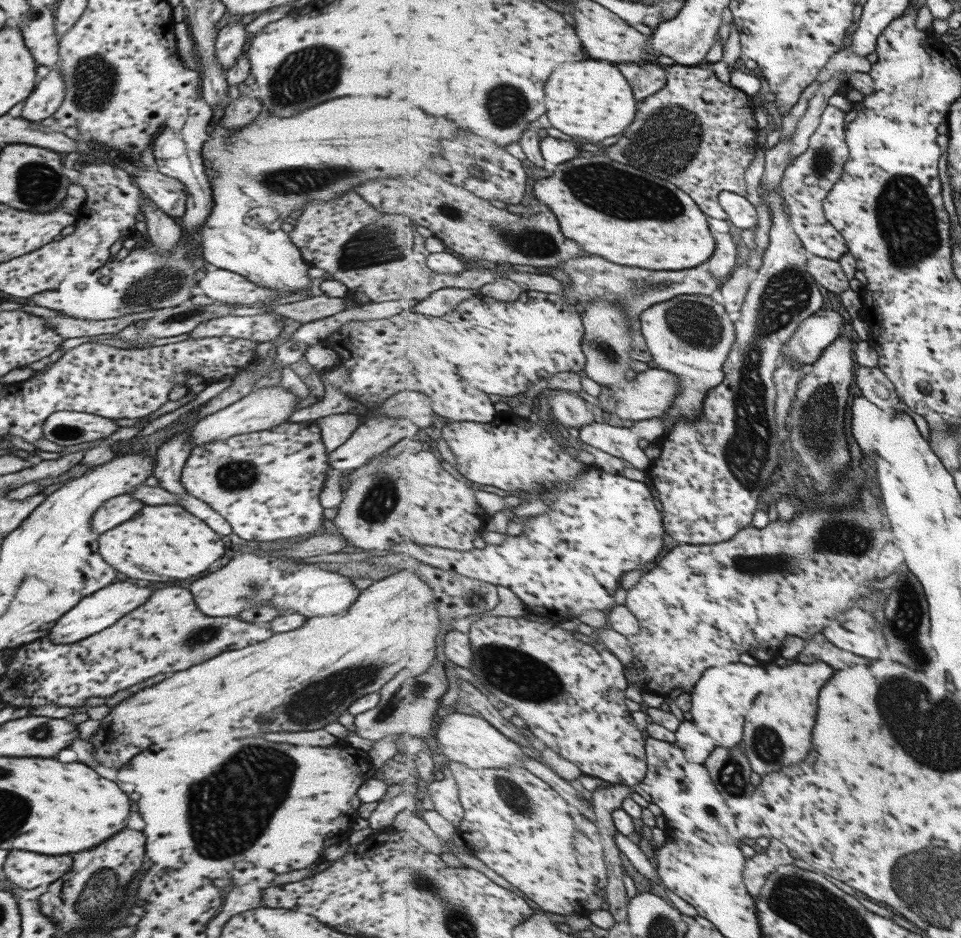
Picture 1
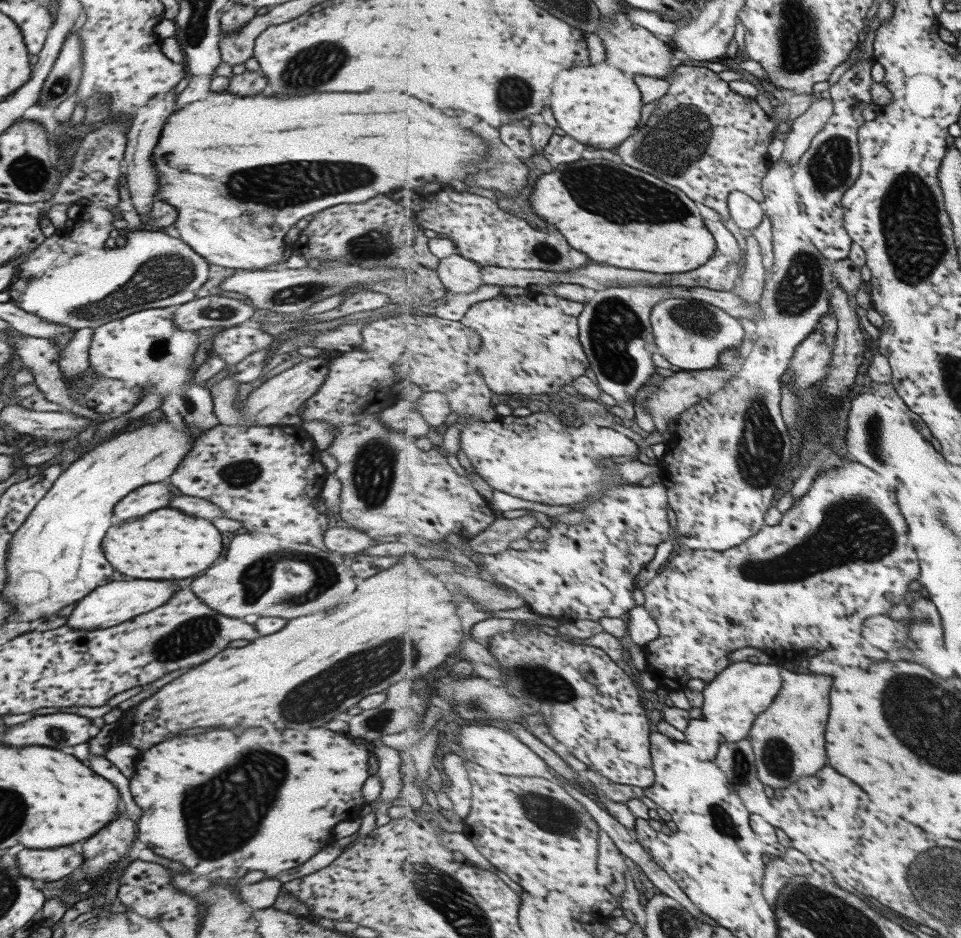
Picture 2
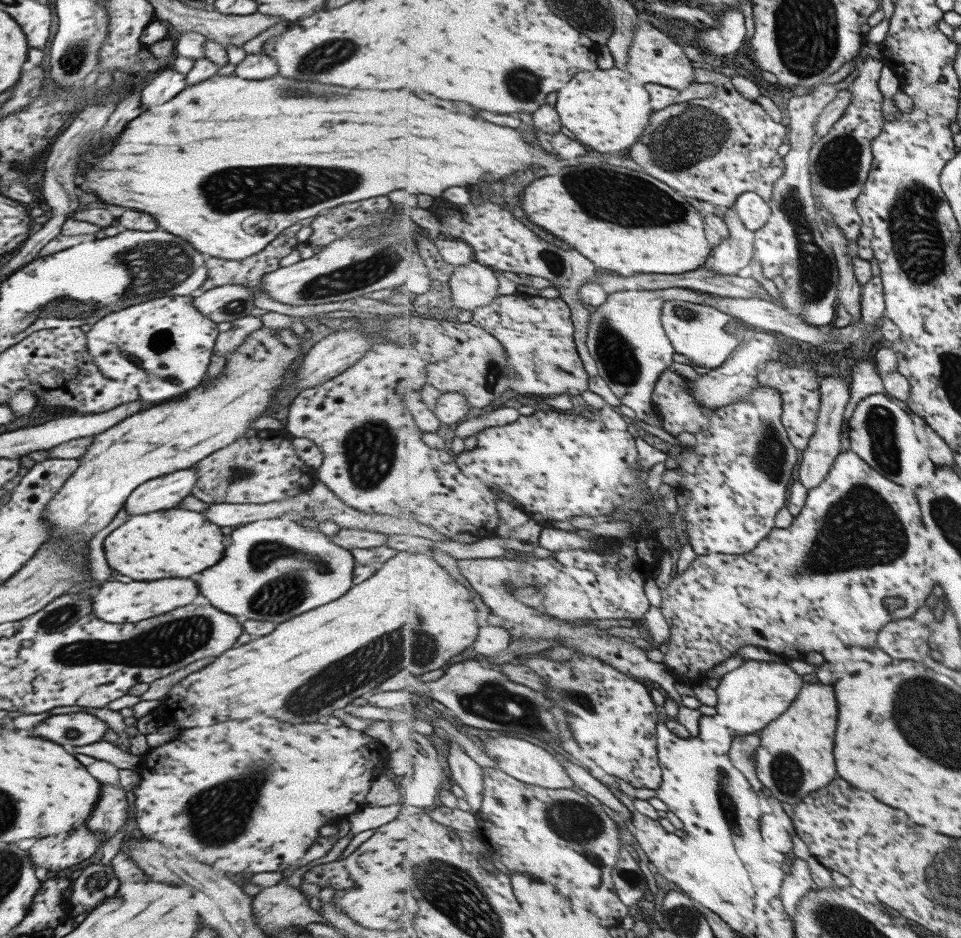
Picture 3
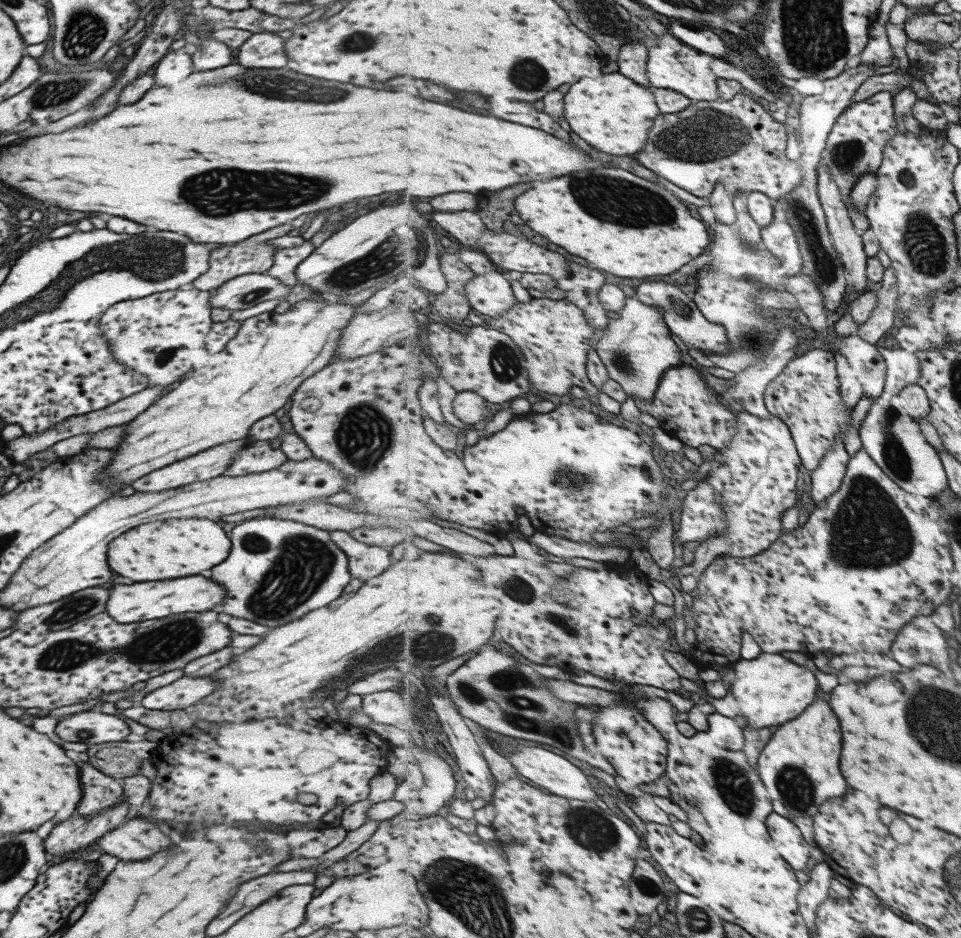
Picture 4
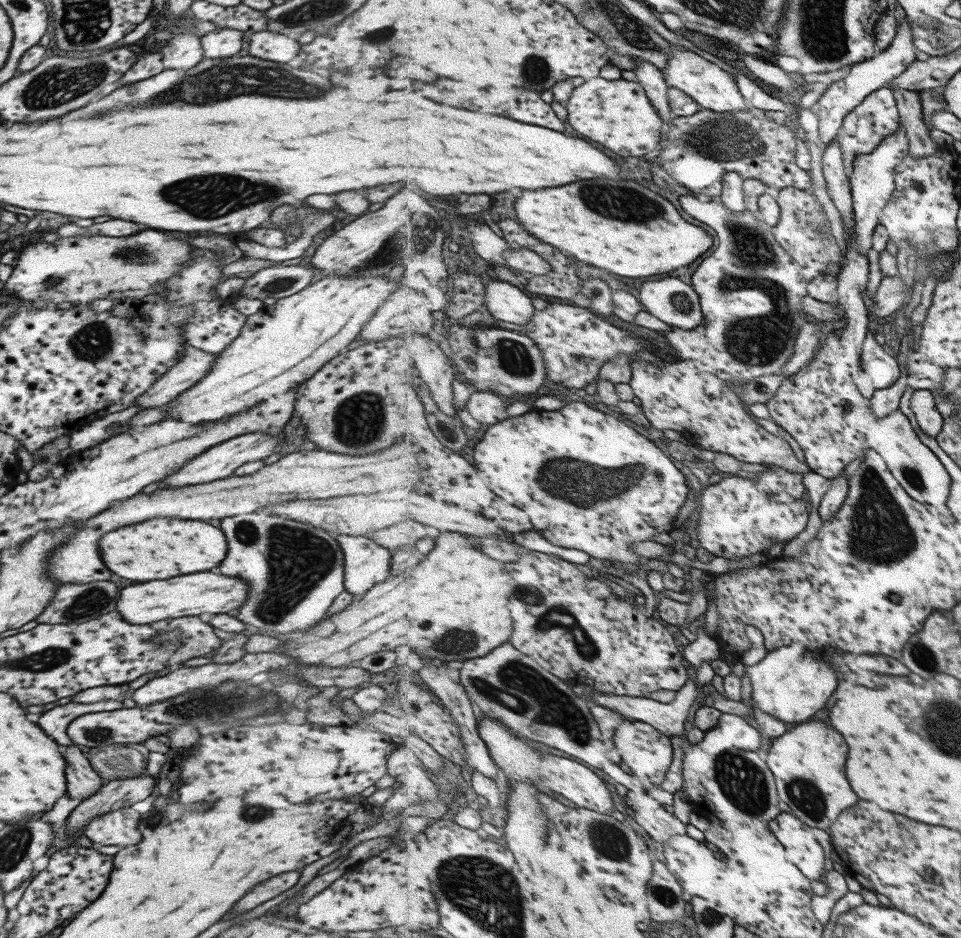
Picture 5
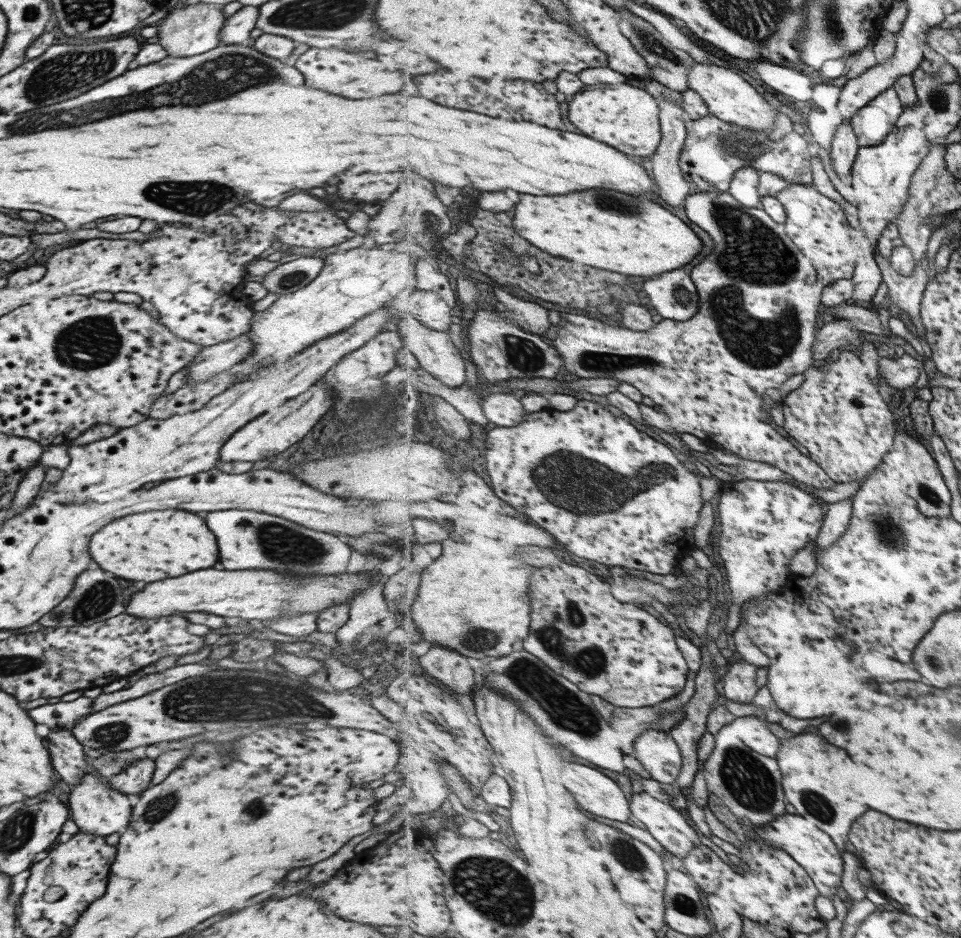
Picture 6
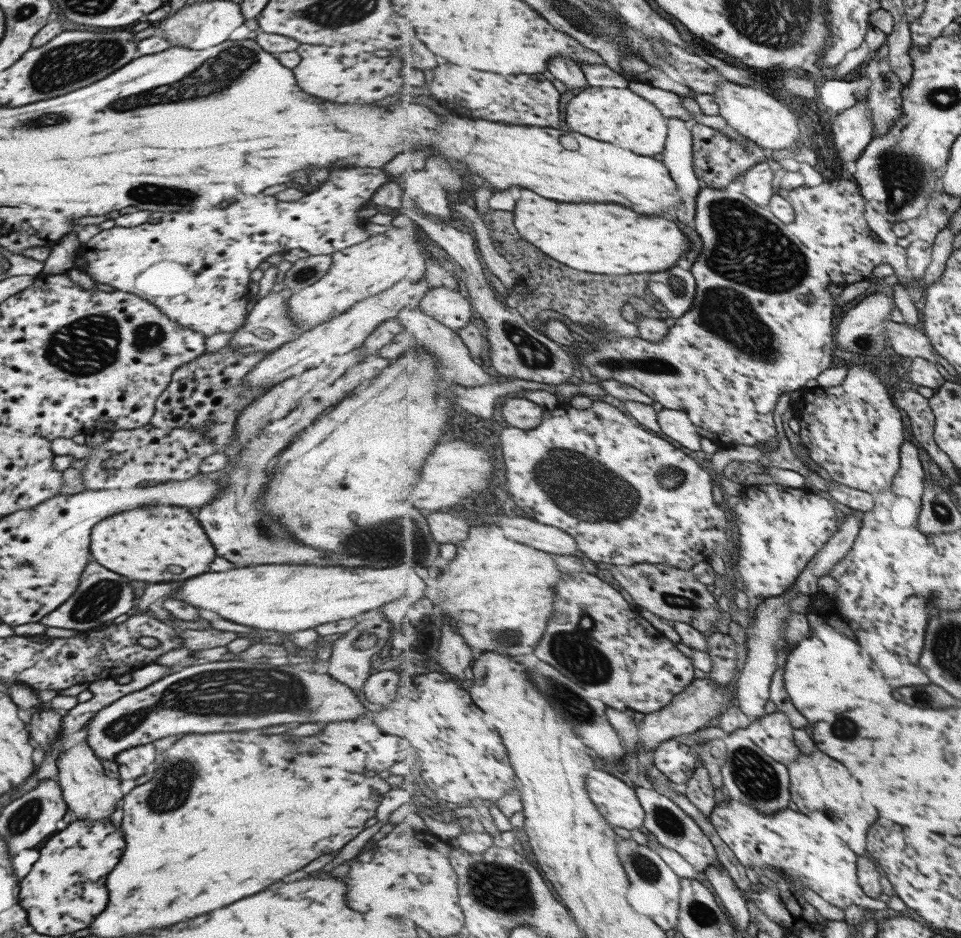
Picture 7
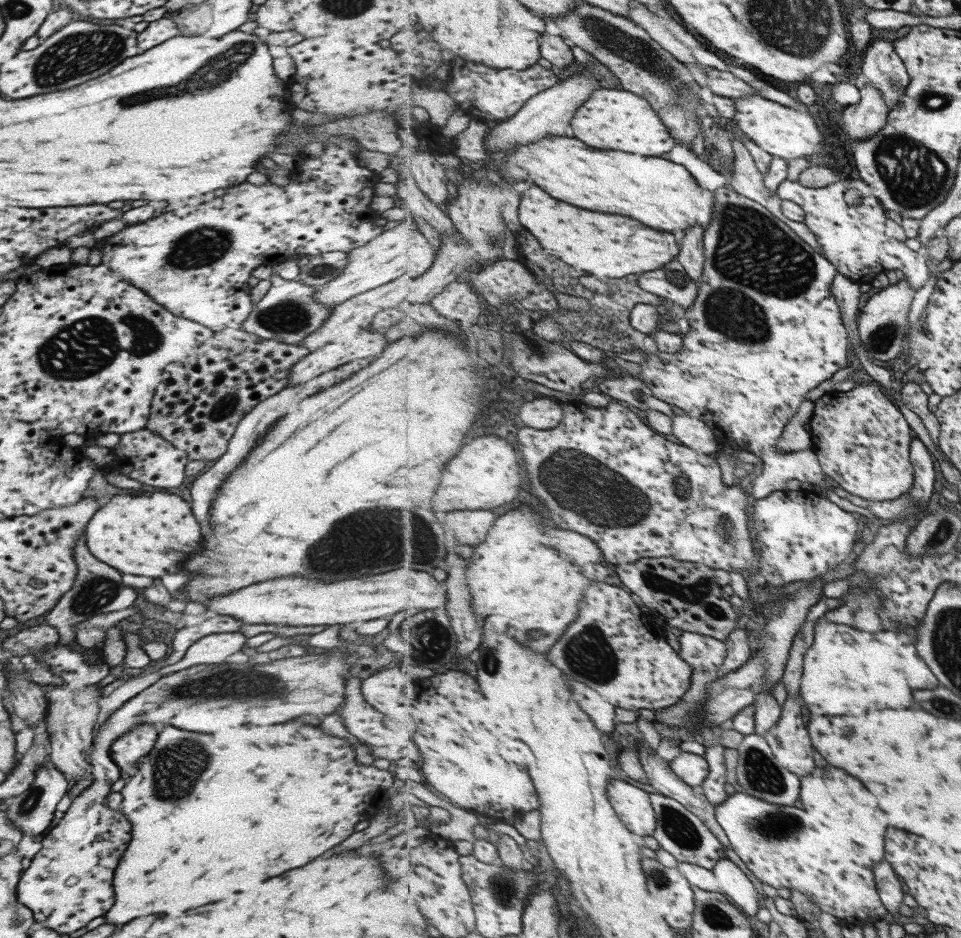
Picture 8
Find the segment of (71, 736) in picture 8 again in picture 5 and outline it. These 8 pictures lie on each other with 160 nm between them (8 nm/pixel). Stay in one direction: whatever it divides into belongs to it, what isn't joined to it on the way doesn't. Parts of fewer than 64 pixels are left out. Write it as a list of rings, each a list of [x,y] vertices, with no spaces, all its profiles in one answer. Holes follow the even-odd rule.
[[[121,808],[115,812],[107,812],[97,816],[82,828],[82,835],[91,843],[105,846],[115,845],[120,849],[127,848],[129,844],[137,844],[140,815],[133,809]]]

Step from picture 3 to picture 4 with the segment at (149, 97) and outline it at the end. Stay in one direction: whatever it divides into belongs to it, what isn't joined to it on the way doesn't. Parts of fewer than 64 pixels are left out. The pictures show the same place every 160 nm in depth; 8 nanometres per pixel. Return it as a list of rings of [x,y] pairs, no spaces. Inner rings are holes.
[[[182,48],[169,50],[156,63],[157,66],[151,73],[155,76],[155,84],[159,86],[175,84],[193,71],[191,57]]]

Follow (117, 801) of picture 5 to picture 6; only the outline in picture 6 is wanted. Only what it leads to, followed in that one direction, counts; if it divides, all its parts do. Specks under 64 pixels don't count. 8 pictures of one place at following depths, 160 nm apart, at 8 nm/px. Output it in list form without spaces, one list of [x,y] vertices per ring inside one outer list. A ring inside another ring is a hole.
[[[144,757],[127,762],[120,773],[107,778],[111,790],[127,796],[128,794],[140,795],[149,787],[149,781],[154,771],[154,761]]]

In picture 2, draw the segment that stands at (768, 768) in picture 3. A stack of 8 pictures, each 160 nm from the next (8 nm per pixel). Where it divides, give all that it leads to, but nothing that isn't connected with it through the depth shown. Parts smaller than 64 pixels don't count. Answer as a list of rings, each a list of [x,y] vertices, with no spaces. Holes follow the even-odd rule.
[[[782,668],[784,686],[770,710],[754,722],[749,738],[753,742],[759,780],[768,787],[784,789],[803,776],[813,776],[827,762],[825,732],[831,712],[833,676],[795,673]]]

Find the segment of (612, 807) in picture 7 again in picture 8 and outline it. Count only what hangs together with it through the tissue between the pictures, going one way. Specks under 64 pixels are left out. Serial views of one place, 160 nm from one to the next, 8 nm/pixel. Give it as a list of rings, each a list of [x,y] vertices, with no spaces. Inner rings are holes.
[[[614,779],[607,789],[607,798],[613,804],[623,824],[639,836],[654,836],[657,816],[649,798],[651,790],[631,780]]]

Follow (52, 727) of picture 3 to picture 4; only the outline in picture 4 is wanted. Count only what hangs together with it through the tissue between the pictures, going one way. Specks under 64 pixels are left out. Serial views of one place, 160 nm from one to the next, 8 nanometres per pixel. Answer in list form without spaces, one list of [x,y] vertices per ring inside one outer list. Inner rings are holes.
[[[86,710],[57,720],[55,734],[65,742],[101,744],[126,740],[129,727],[122,716],[104,714],[99,710]]]

